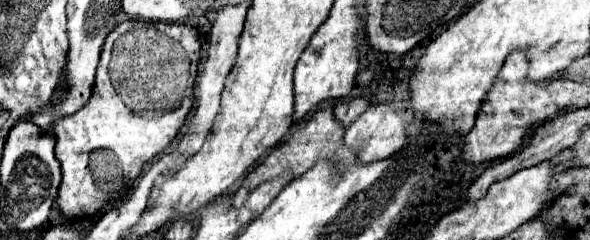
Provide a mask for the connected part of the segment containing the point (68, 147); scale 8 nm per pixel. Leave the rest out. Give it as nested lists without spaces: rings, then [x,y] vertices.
[[[122,22],[112,28],[108,40],[104,40],[96,84],[92,86],[92,96],[88,104],[84,104],[82,112],[60,118],[58,122],[52,122],[50,128],[56,136],[56,158],[62,164],[58,206],[68,220],[94,216],[112,196],[128,190],[142,172],[142,166],[176,138],[192,106],[192,96],[184,96],[184,100],[180,100],[180,108],[172,108],[172,112],[164,112],[164,116],[156,116],[156,120],[144,120],[144,116],[136,116],[136,112],[120,100],[120,92],[116,92],[116,88],[112,88],[112,80],[108,80],[108,56],[112,56],[116,36],[120,36],[120,32],[128,32],[128,28],[132,28],[132,24]]]

